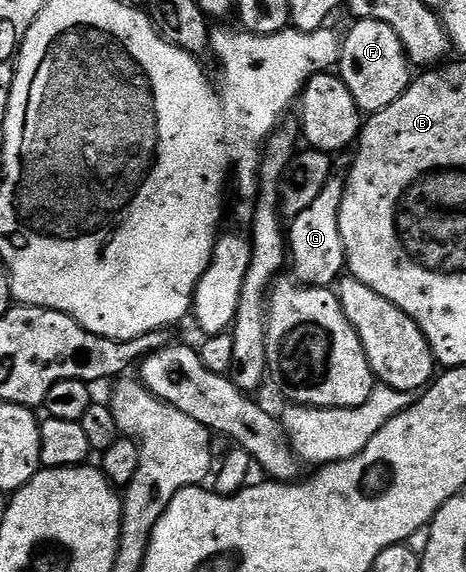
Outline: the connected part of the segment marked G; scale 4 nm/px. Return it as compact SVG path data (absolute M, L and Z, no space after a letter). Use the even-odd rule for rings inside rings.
M339 156L334 159L331 175L325 182L325 186L317 195L317 200L309 205L299 215L292 217L289 222L289 266L292 266L294 277L305 286L322 286L331 288L338 283L344 273L347 264L347 253L341 240L341 224L339 223L339 213L341 212L341 200L345 196L345 184L351 171L351 158Z

